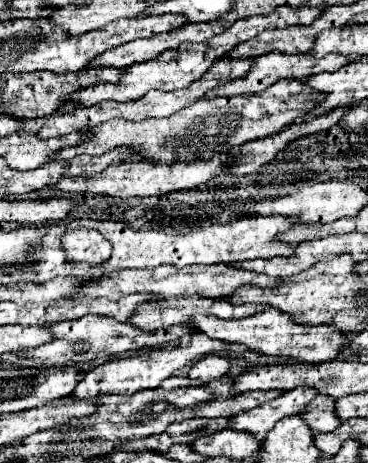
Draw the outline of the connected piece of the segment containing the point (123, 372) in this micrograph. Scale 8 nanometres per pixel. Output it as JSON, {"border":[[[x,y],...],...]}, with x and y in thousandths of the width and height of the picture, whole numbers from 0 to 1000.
{"border":[[[524,721],[524,739],[508,752],[438,752],[438,756],[410,756],[410,760],[394,760],[394,765],[367,765],[356,773],[291,782],[280,790],[258,790],[253,799],[242,799],[226,812],[226,821],[204,834],[204,842],[198,842],[193,855],[204,864],[236,864],[236,860],[280,855],[280,851],[361,855],[367,847],[383,847],[383,842],[416,842],[448,816],[459,816],[476,799],[508,790],[514,782],[530,782],[530,778],[552,773],[557,765],[611,756],[611,747],[617,747],[611,739],[573,739],[573,730],[563,730],[557,721]]]}

